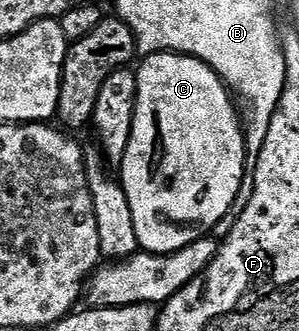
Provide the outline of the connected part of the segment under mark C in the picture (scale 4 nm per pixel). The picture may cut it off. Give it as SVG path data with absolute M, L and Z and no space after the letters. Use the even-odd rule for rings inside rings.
M159 51L141 61L143 63L139 62L136 67L138 96L132 137L124 153L120 182L128 197L128 205L134 207L132 222L136 224L139 248L151 255L171 255L173 251L209 236L214 226L232 209L248 175L246 132L244 123L238 120L235 100L227 84L207 63L190 55L176 55L173 51ZM146 194L162 195L162 207L154 207L153 201L146 199Z

